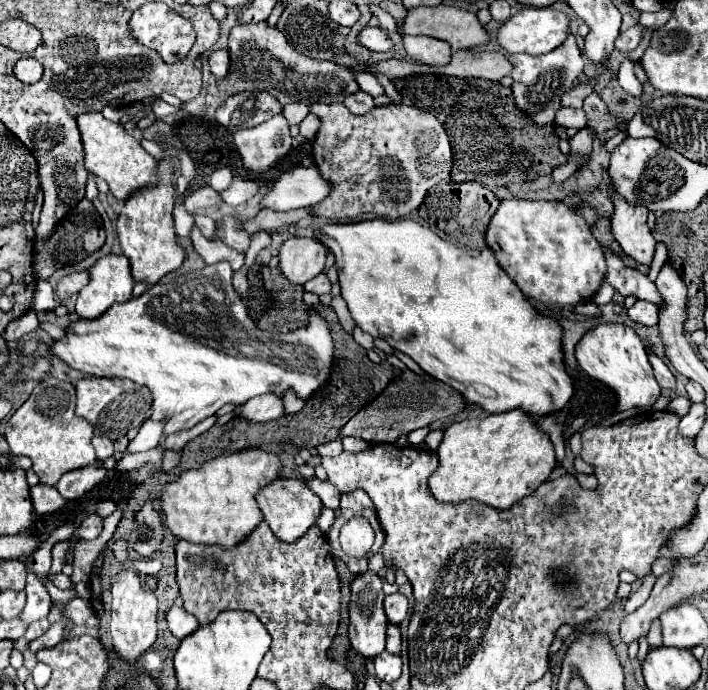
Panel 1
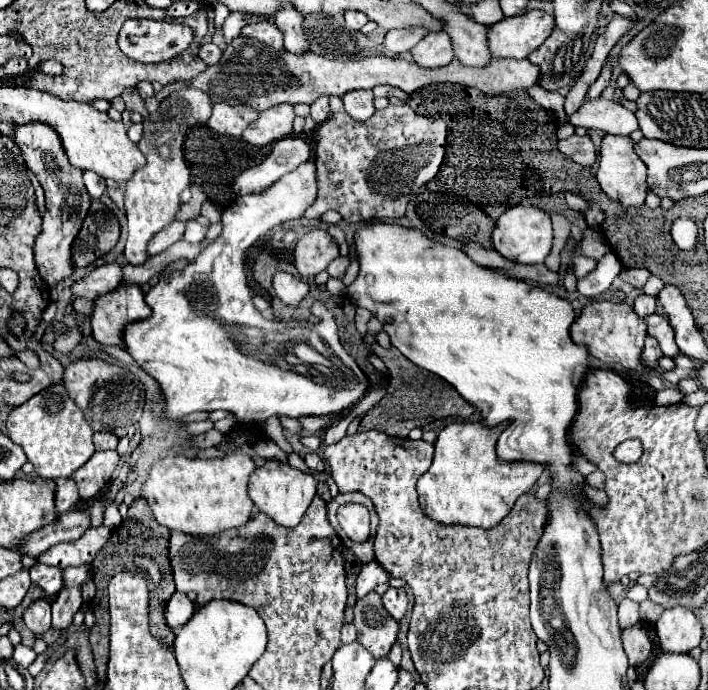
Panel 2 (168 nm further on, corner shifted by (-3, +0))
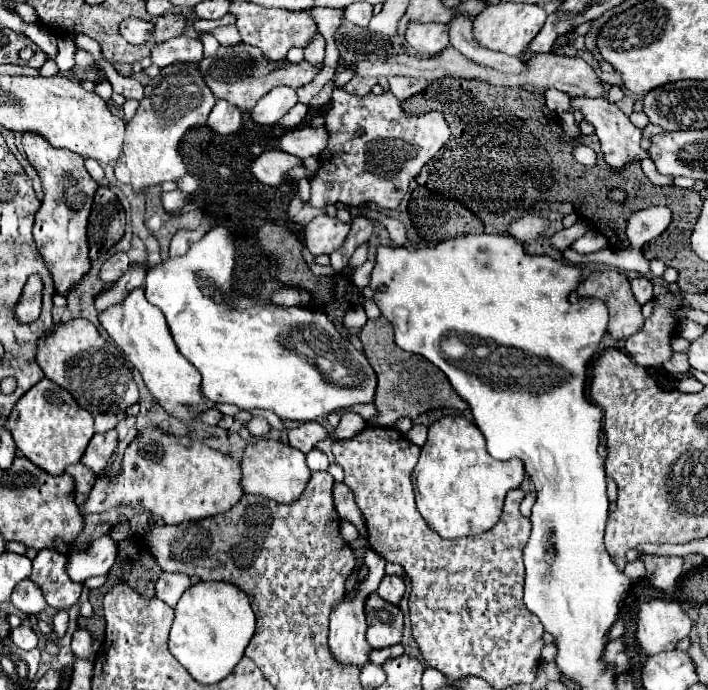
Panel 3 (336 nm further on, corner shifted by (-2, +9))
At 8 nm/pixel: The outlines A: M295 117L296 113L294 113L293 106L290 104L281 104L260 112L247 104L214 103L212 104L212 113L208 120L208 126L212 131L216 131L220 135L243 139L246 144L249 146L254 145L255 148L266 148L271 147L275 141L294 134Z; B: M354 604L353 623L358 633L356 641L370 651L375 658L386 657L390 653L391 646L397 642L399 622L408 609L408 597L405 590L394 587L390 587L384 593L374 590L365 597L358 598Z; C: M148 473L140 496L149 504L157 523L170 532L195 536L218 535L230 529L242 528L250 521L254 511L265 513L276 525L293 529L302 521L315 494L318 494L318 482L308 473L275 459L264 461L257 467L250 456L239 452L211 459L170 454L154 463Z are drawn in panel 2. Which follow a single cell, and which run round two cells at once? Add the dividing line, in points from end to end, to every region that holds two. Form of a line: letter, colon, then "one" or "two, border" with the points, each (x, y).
A: two, border (260, 112), (258, 119), (240, 137)
B: two, border (382, 593), (381, 600), (384, 608), (398, 622)
C: two, border (256, 466), (249, 476), (247, 486), (247, 494), (255, 510)

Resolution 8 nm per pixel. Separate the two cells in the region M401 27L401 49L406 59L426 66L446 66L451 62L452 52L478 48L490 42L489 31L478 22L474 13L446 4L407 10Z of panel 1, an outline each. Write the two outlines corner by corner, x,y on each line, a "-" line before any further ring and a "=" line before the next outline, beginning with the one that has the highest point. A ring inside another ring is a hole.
441,4
437,6
421,6
407,10
406,18
401,24
402,33
406,35
427,35
444,40
451,47
451,51
474,49
490,42
489,31
478,22
478,17
470,11
=
401,33
402,51
406,59
426,66
446,66
451,62
451,47
444,40
427,35
406,35

